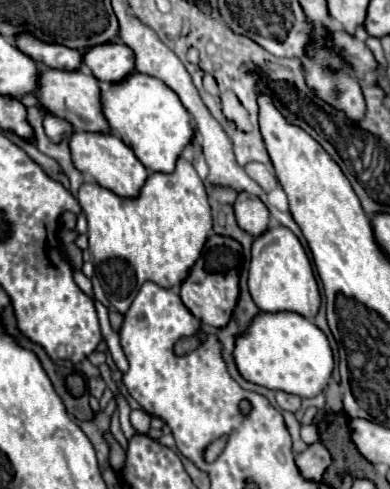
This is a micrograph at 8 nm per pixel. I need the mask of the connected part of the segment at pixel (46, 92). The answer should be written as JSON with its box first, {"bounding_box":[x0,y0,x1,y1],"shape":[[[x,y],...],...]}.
{"bounding_box":[38,69,108,133],"shape":[[[44,69],[40,77],[40,91],[38,91],[40,103],[54,111],[56,115],[68,119],[76,131],[88,131],[88,133],[108,133],[108,121],[102,113],[100,103],[100,83],[88,69],[78,71],[58,71],[58,69]]]}

